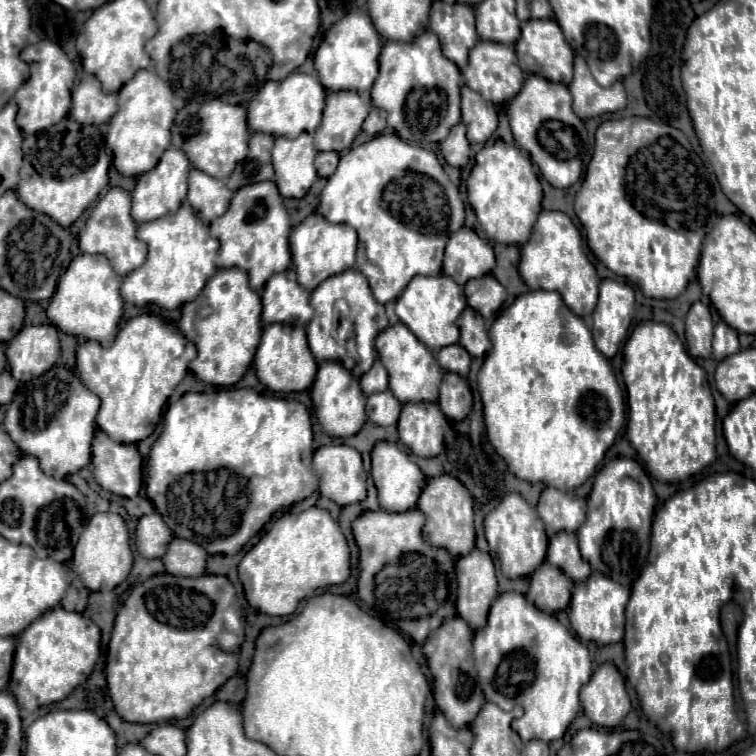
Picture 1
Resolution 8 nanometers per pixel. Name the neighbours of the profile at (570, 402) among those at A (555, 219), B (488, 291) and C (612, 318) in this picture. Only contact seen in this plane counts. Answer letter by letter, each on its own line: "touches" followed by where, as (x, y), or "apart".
A: touches (561, 297)
B: touches (498, 313)
C: touches (595, 344)

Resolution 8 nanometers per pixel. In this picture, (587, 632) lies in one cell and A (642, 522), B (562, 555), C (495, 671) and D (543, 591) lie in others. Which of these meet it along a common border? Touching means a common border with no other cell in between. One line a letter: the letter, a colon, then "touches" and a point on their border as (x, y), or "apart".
A: touches (612, 579)
B: touches (584, 579)
C: touches (576, 636)
D: touches (570, 595)

